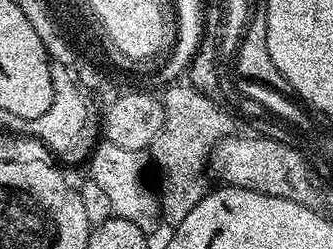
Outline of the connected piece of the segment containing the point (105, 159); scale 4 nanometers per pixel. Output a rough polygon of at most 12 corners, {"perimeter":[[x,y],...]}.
{"perimeter":[[101,140],[88,177],[116,217],[152,232],[162,221],[143,150]]}

